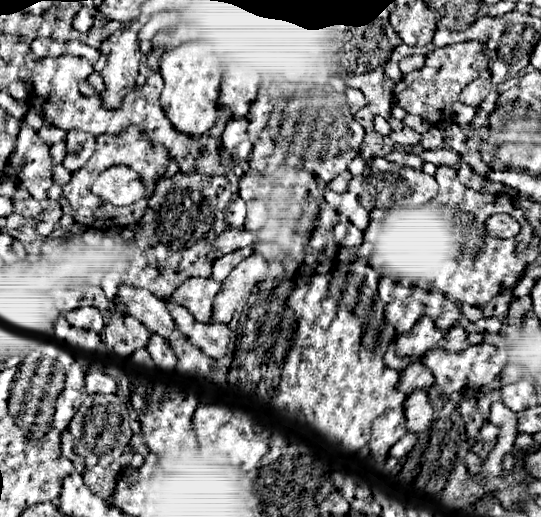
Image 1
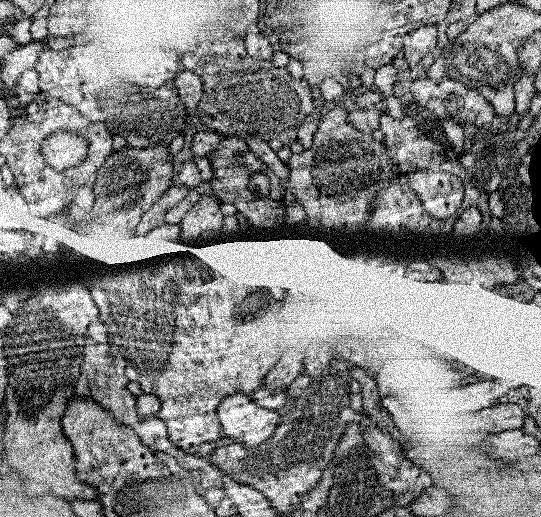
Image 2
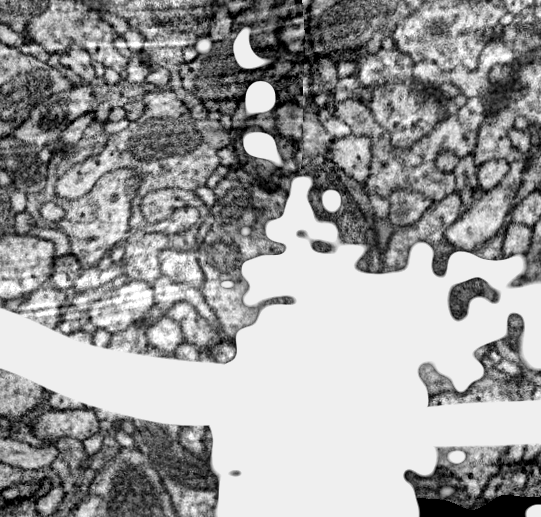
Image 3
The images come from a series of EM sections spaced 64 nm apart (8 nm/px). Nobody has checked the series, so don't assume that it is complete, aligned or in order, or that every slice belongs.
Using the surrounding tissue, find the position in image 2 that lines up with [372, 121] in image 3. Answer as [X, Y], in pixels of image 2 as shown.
[144, 221]

